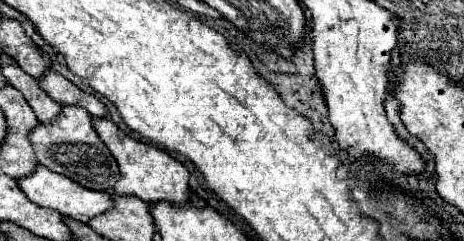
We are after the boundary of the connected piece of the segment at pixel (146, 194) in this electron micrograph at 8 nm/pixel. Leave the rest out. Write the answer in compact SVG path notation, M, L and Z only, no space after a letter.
M94 119L94 129L98 131L104 145L110 149L114 159L118 161L120 179L114 185L116 195L136 195L148 205L154 205L160 201L166 201L172 205L184 205L190 201L190 187L188 187L190 175L188 175L188 169L180 161L176 161L168 153L148 143L128 137L110 119Z

